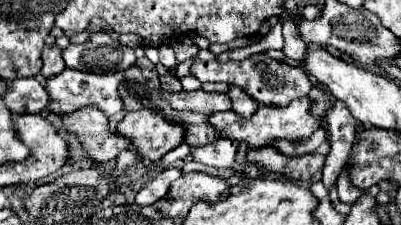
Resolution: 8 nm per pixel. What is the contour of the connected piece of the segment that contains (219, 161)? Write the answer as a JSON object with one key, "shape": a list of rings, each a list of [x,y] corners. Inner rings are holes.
{"shape":[[[217,139],[215,143],[203,147],[191,147],[193,161],[199,161],[203,165],[213,165],[213,167],[233,167],[235,153],[237,153],[237,145],[229,139]]]}

